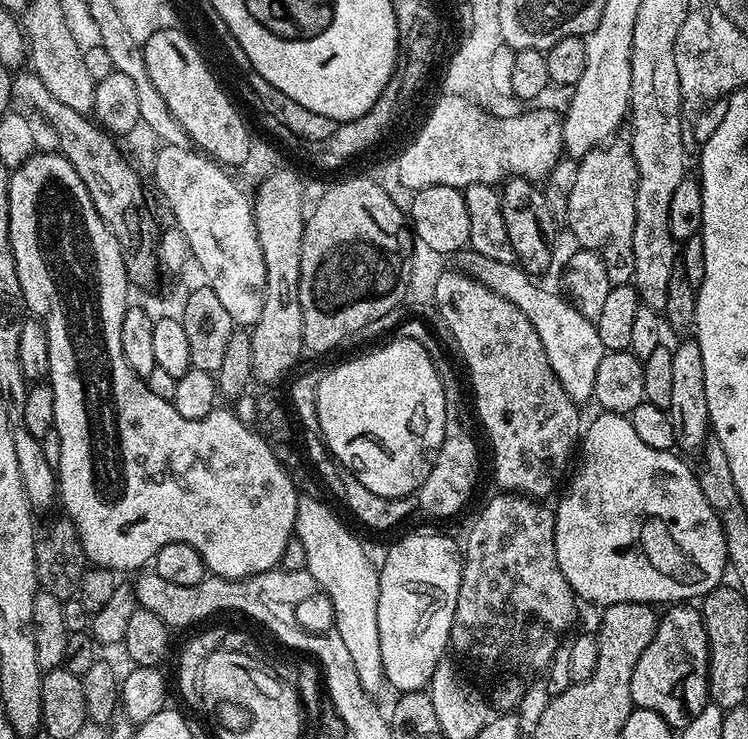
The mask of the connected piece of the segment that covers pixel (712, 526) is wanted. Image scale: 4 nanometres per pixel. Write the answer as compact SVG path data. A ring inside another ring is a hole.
M601 411L600 416L596 416L592 421L587 421L586 427L582 432L582 447L578 452L578 460L580 456L580 465L576 468L576 473L572 476L572 481L568 484L568 489L564 492L564 497L560 500L560 505L555 505L554 515L556 525L554 526L554 550L558 558L558 566L562 570L562 574L566 578L566 582L572 591L576 593L581 601L589 600L592 604L600 604L599 606L607 606L609 604L621 604L622 602L642 602L653 606L671 606L681 602L692 602L697 598L703 598L709 592L721 587L720 580L726 576L726 565L728 564L728 551L726 550L726 542L724 541L724 531L720 525L718 514L714 514L714 510L706 502L706 494L702 494L699 479L679 460L681 457L675 451L659 452L650 446L646 446L646 442L642 442L642 438L638 438L638 434L634 434L634 426L631 419L627 415L619 412Z

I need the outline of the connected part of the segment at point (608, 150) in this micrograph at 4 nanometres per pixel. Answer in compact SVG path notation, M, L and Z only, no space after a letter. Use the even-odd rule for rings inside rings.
M613 139L611 142L595 148L590 154L579 157L576 173L572 176L572 185L568 188L568 228L577 240L579 247L592 251L605 263L609 282L626 284L634 274L634 198L638 186L638 166L634 162L632 145L627 139Z

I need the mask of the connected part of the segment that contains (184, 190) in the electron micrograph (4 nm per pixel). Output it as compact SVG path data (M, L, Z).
M165 144L156 151L150 173L156 179L156 188L164 195L168 208L172 211L175 227L182 230L188 243L193 261L200 263L204 271L207 287L218 294L222 307L227 310L233 325L251 326L262 315L262 302L266 294L266 262L262 262L262 246L258 246L256 219L252 217L252 200L228 177L229 169L216 163L210 156L191 147Z

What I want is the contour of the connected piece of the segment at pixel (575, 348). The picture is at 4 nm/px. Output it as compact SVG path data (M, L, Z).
M471 250L461 251L458 259L458 268L463 275L485 284L487 288L494 290L494 294L502 294L506 302L514 302L514 306L518 306L518 310L522 310L522 314L530 318L530 326L534 326L538 339L546 350L546 362L550 362L550 370L554 370L568 397L577 406L584 406L587 400L591 401L594 397L594 377L598 375L598 362L602 362L606 351L602 346L602 338L598 338L594 320L580 313L572 301L560 292L561 297L558 293L535 284L532 281L535 279L517 263L498 262Z

